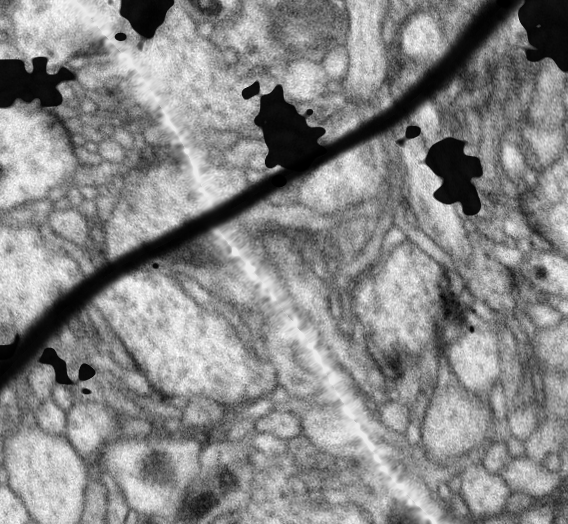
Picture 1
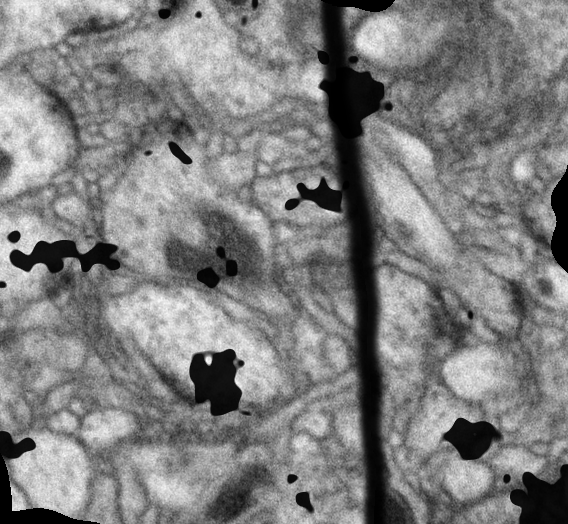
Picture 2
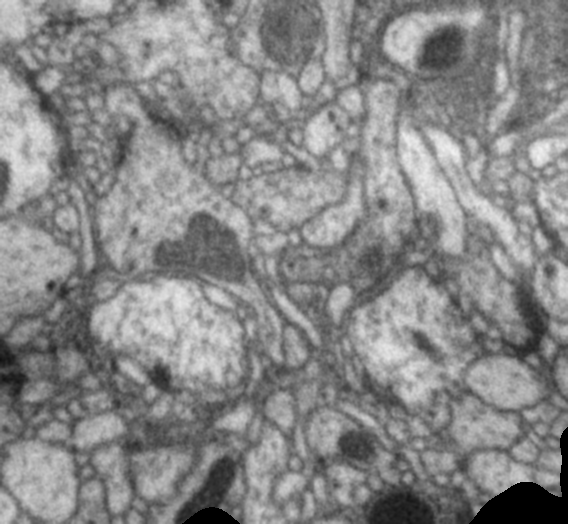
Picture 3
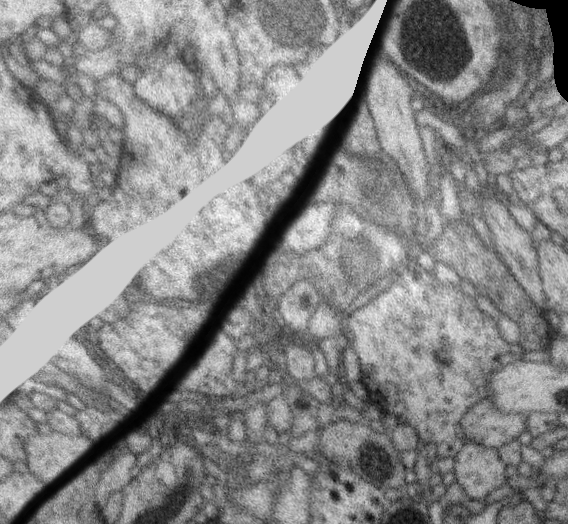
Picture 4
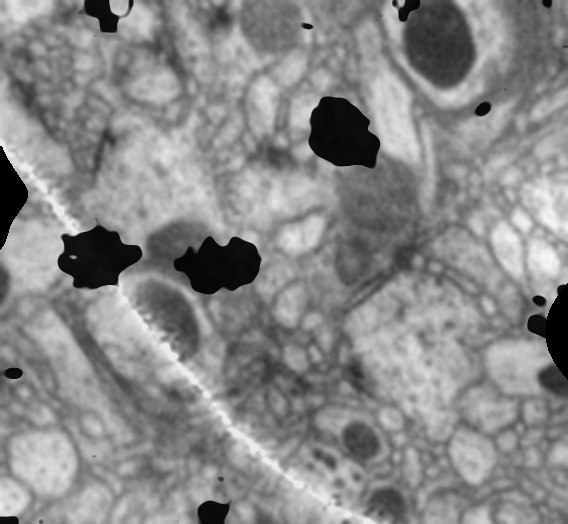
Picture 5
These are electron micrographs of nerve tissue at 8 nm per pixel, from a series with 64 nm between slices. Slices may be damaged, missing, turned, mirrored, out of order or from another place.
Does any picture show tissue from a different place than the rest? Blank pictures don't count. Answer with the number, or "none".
none

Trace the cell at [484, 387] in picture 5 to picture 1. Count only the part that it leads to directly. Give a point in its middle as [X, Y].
[455, 420]

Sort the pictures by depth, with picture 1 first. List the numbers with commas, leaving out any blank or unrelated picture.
1, 2, 3, 4, 5

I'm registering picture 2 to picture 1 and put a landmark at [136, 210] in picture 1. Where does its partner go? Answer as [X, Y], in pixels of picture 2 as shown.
[136, 188]

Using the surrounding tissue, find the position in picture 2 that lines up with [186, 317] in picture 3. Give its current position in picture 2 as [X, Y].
[207, 334]

